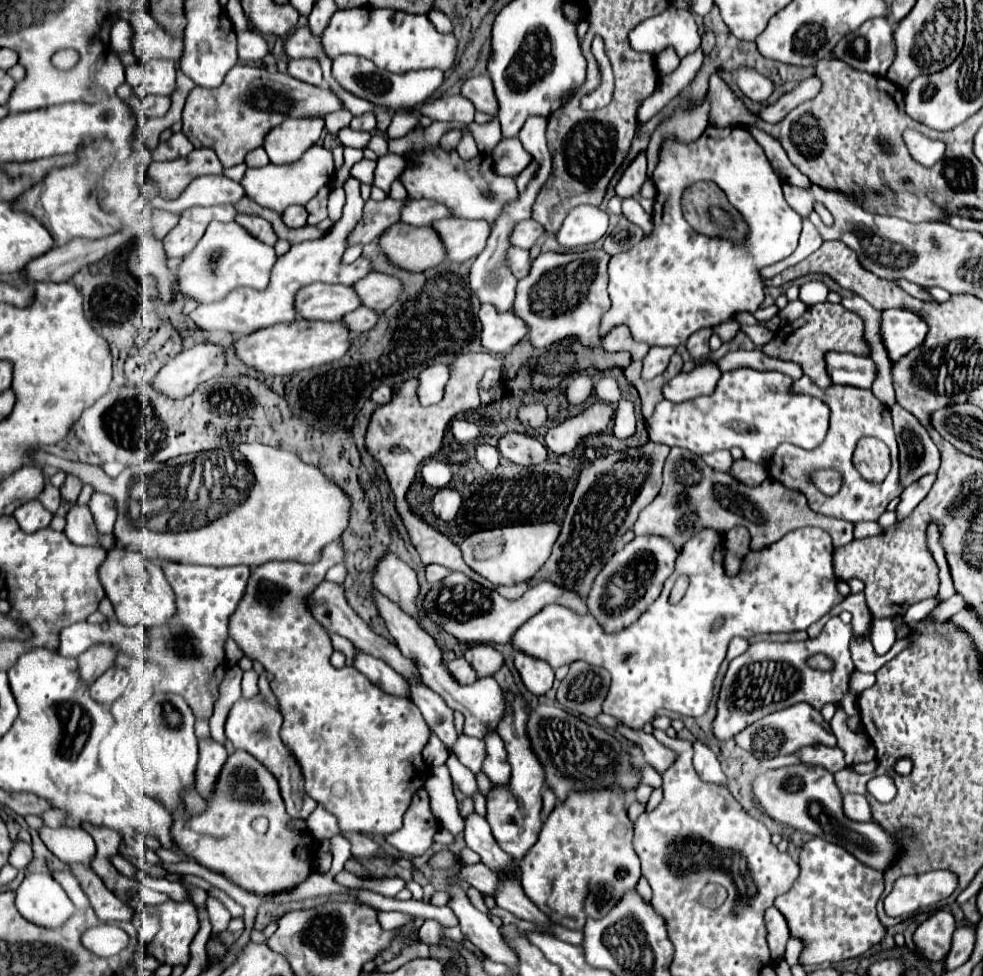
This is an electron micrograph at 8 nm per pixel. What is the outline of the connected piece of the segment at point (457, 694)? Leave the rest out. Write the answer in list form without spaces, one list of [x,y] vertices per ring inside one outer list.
[[[375,591],[375,603],[377,603],[377,609],[381,613],[381,617],[385,619],[387,623],[387,629],[389,633],[393,635],[399,651],[411,659],[415,663],[415,667],[419,669],[421,673],[421,679],[435,691],[443,697],[443,701],[451,707],[451,709],[457,709],[465,715],[465,725],[463,725],[463,733],[465,735],[471,735],[471,737],[483,737],[489,729],[495,729],[499,719],[503,717],[503,711],[505,711],[505,697],[503,697],[503,691],[501,687],[497,685],[497,681],[493,677],[485,677],[485,679],[479,679],[471,685],[461,685],[455,681],[455,677],[451,677],[449,669],[445,667],[443,663],[443,651],[439,649],[439,645],[435,643],[435,639],[425,633],[411,617],[407,617],[407,613],[403,613],[399,609],[399,605],[391,603],[387,597],[383,597],[381,593]]]

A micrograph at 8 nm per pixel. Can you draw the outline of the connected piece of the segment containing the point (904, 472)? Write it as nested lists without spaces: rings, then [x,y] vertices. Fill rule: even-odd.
[[[899,403],[891,407],[891,417],[899,443],[901,483],[911,485],[923,475],[935,473],[939,469],[939,449],[931,441],[927,429],[923,429],[919,419]]]

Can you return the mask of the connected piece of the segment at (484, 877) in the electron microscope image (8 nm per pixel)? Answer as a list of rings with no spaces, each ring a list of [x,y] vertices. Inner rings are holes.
[[[481,861],[475,865],[463,865],[457,875],[459,875],[459,879],[467,881],[481,893],[489,893],[489,895],[495,895],[495,885],[499,885],[499,875],[495,875],[495,873],[491,873],[491,869],[483,867]]]

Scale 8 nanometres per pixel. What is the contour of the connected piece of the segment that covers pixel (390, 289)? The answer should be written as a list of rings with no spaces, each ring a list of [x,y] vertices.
[[[369,273],[365,279],[355,283],[355,291],[359,293],[363,305],[377,311],[387,311],[403,293],[403,283],[385,273]]]

